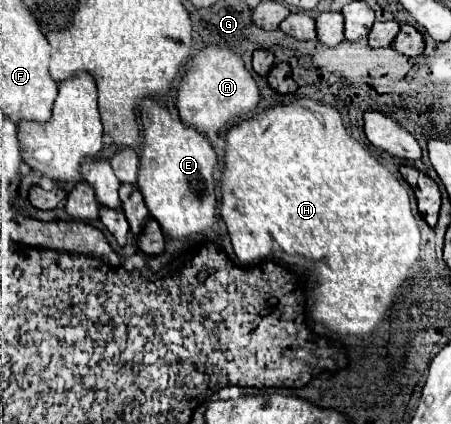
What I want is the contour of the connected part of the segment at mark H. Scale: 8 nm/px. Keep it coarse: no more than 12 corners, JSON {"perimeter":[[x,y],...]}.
{"perimeter":[[333,105],[227,131],[243,265],[319,273],[313,319],[365,337],[419,257],[403,185]]}

